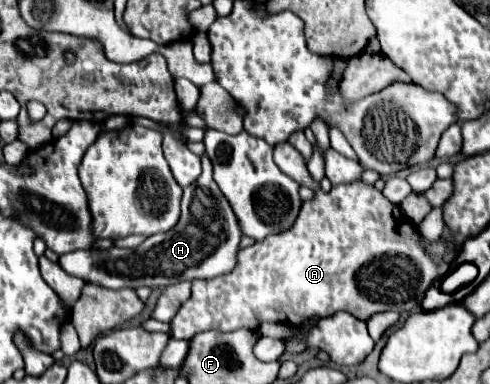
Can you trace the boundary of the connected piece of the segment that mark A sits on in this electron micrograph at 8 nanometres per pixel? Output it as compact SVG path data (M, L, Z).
M289 142L277 144L275 150L273 150L273 158L275 158L275 164L281 166L281 172L283 172L283 174L287 174L287 176L293 178L295 182L299 182L299 184L311 188L311 190L313 190L313 198L311 198L311 200L305 200L305 202L301 204L301 212L299 212L295 224L293 224L289 230L285 230L285 232L281 232L281 234L267 236L265 240L259 240L259 242L255 242L255 244L251 244L251 246L247 246L247 248L241 248L241 250L237 252L237 266L233 268L233 272L229 272L229 274L225 274L225 276L217 276L217 278L213 278L213 280L193 280L193 282L191 282L191 284L193 284L191 298L179 308L179 312L177 312L175 318L171 320L169 338L173 338L173 340L189 340L189 338L193 338L193 334L203 332L203 330L219 330L219 332L233 332L233 330L239 330L239 328L257 330L263 322L285 322L285 324L293 324L293 326L303 326L303 324L311 322L313 318L325 318L325 316L331 316L331 314L335 314L335 312L339 312L339 310L345 310L345 312L349 312L349 314L353 314L353 316L357 316L357 318L361 318L361 320L369 320L373 314L377 314L377 312L389 312L389 310L393 310L393 312L421 312L421 300L423 300L427 288L429 288L429 286L435 282L435 278L439 276L441 264L439 264L435 258L431 258L431 256L427 254L425 246L421 244L421 238L419 238L419 232L417 232L415 224L411 224L411 222L403 216L401 208L395 206L395 204L391 204L385 196L381 196L379 190L375 190L373 186L363 184L361 180L351 182L351 184L345 184L345 186L333 186L331 192L323 194L321 188L319 188L319 184L317 184L317 182L311 178L311 174L307 172L305 158L303 158L301 152L295 150Z

